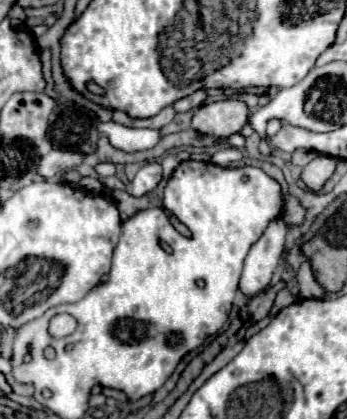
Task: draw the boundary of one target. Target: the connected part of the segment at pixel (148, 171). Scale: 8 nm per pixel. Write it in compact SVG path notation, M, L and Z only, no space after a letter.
M147 162L141 166L141 170L135 174L131 182L131 194L133 196L145 196L161 182L161 164L159 162Z

